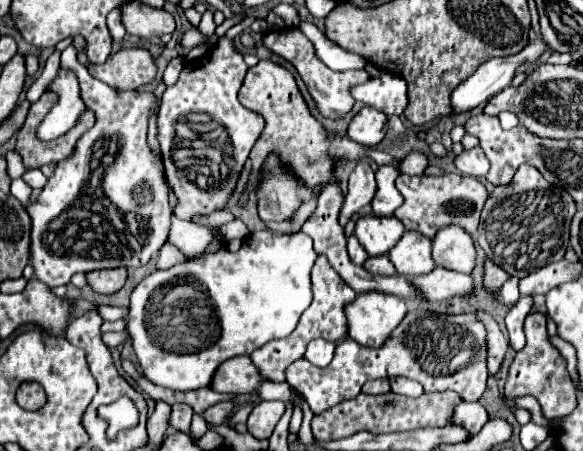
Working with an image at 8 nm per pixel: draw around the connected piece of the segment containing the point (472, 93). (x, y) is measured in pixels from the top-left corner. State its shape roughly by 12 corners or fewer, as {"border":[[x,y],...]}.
{"border":[[546,48],[486,60],[452,92],[452,114],[468,112],[504,90],[522,62]]}

